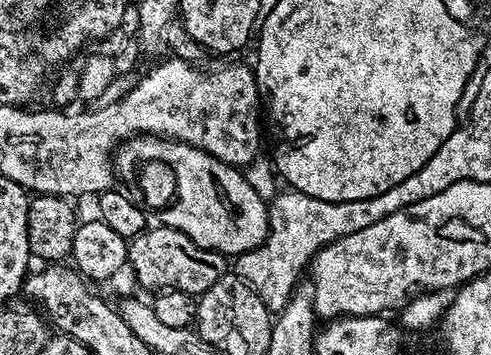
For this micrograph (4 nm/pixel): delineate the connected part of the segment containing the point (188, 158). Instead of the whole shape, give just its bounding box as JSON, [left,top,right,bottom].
[114,135,268,257]

